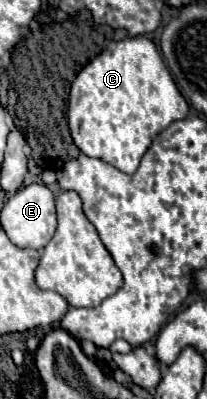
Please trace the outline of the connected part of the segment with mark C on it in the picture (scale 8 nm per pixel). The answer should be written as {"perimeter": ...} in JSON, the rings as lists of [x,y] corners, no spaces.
{"perimeter":[[[135,36],[127,40],[115,42],[111,48],[103,50],[99,56],[95,56],[73,80],[71,92],[69,92],[69,128],[71,128],[71,138],[75,146],[91,158],[101,158],[115,168],[133,174],[147,152],[147,148],[153,142],[153,136],[157,136],[161,130],[165,130],[171,122],[183,120],[187,116],[187,102],[177,90],[157,46],[145,38],[145,36]]]}

